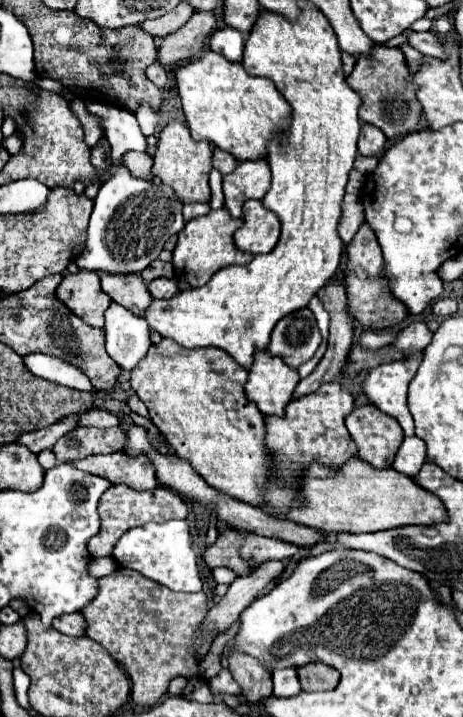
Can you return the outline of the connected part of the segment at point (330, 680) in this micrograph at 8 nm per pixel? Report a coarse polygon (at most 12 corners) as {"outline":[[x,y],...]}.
{"outline":[[323,663],[301,665],[305,691],[331,691],[339,671]]}

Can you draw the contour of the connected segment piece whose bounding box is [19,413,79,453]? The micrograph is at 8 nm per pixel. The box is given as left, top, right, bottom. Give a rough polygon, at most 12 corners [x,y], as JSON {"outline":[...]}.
{"outline":[[79,415],[19,437],[33,453],[51,449],[59,437],[75,429]]}

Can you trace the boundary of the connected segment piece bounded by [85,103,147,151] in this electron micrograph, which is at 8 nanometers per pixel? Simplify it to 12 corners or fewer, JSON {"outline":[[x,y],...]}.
{"outline":[[85,103],[99,117],[111,151],[145,151],[133,113]]}

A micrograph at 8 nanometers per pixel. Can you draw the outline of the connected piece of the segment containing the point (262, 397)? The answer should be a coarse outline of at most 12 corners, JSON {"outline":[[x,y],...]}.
{"outline":[[255,351],[245,393],[263,415],[283,417],[297,369]]}

